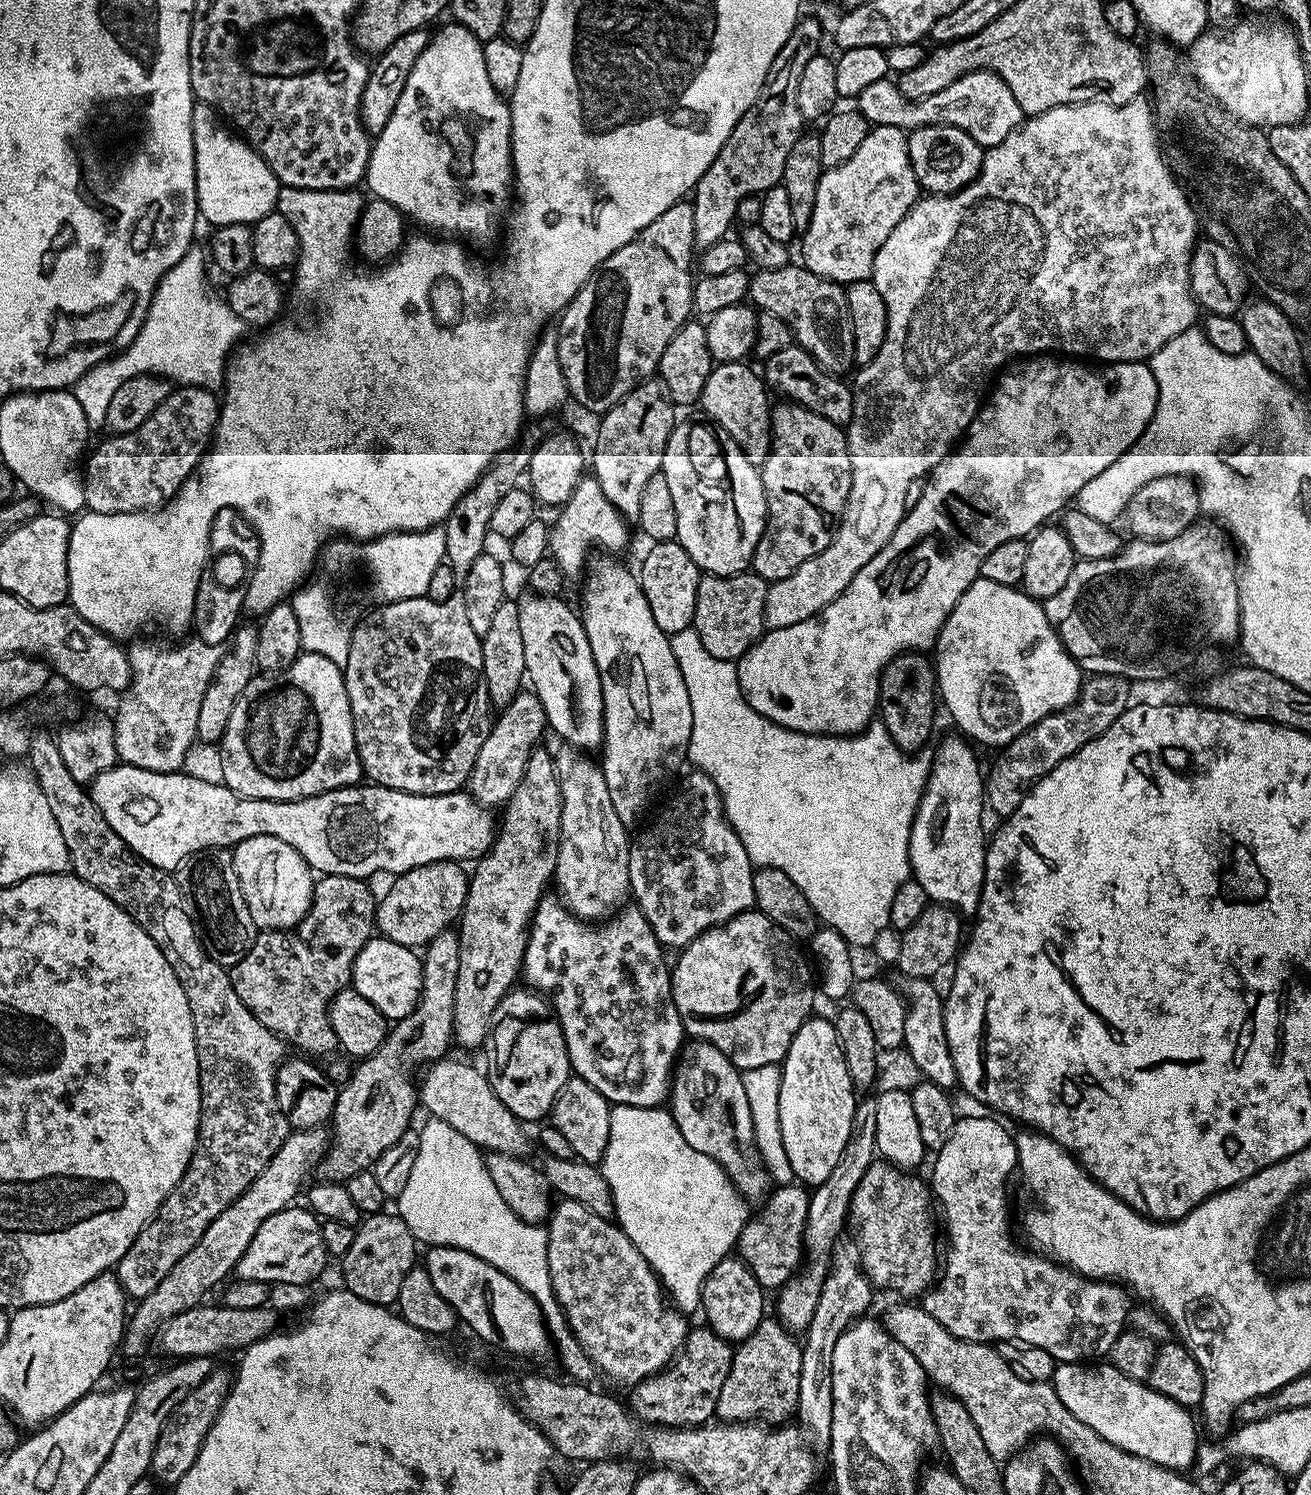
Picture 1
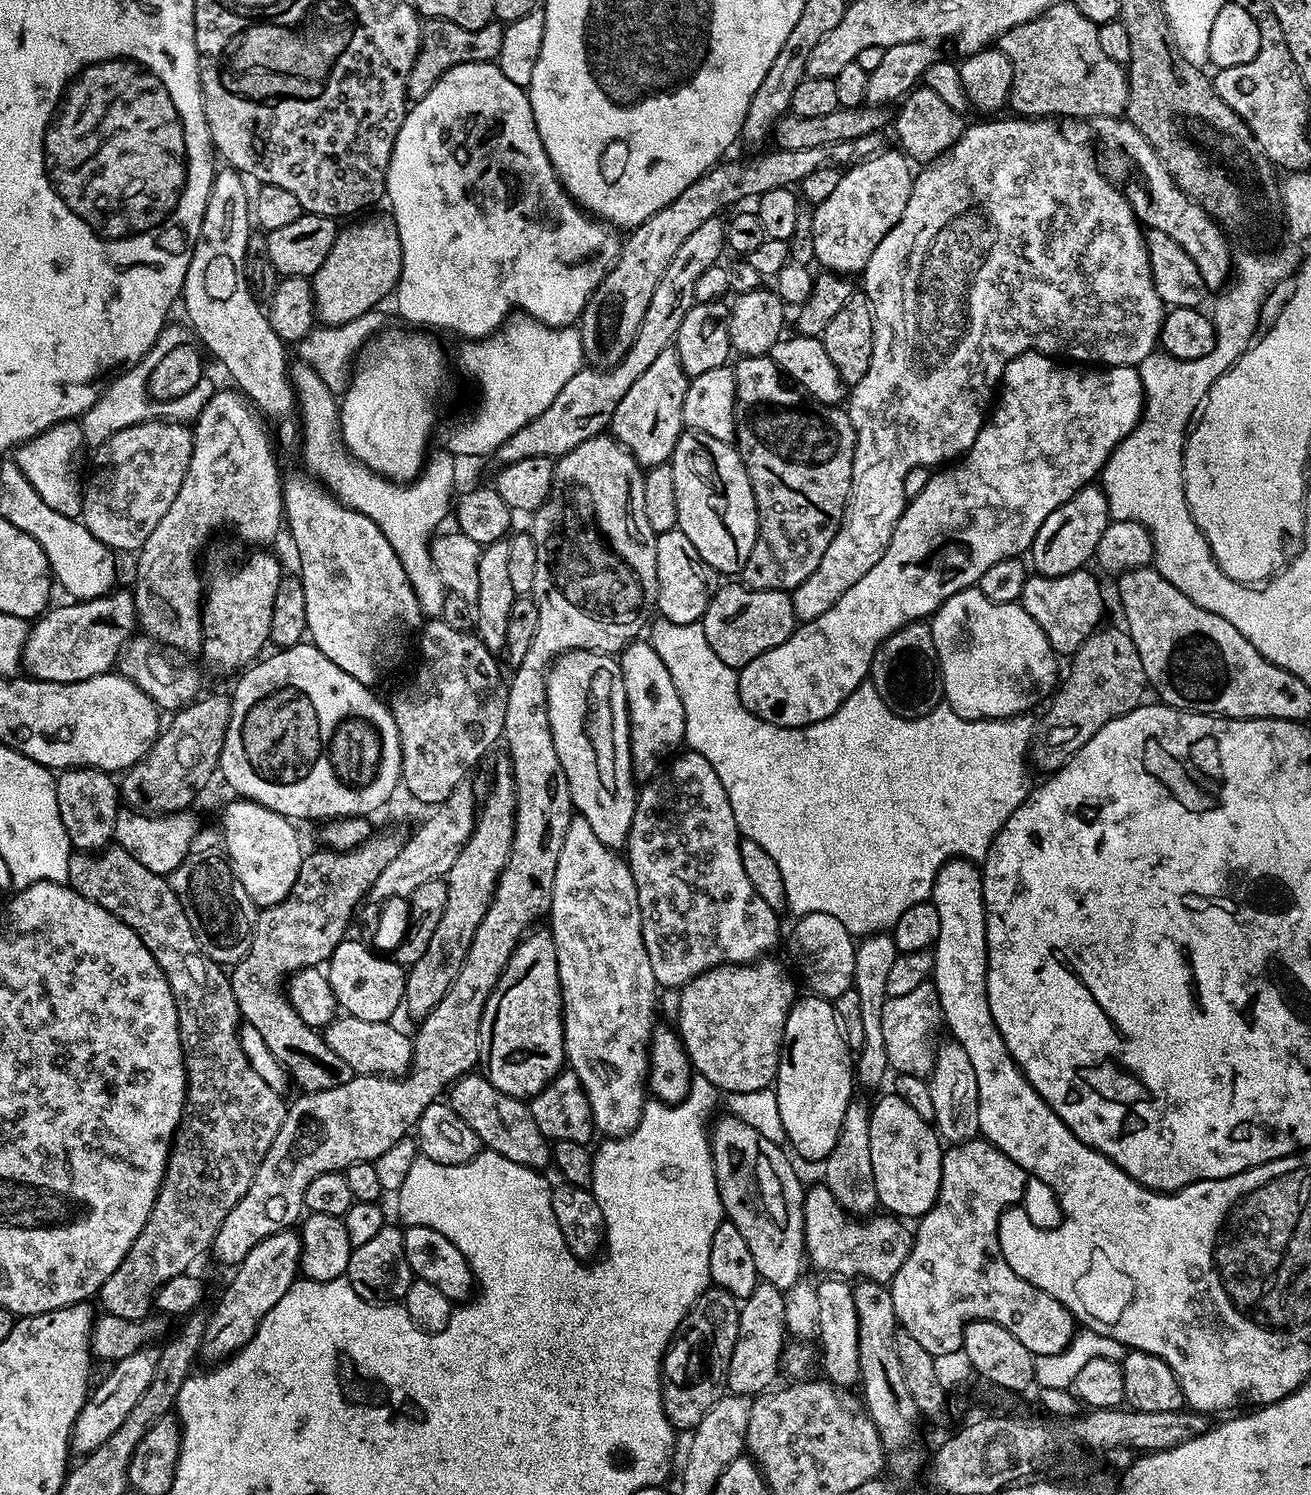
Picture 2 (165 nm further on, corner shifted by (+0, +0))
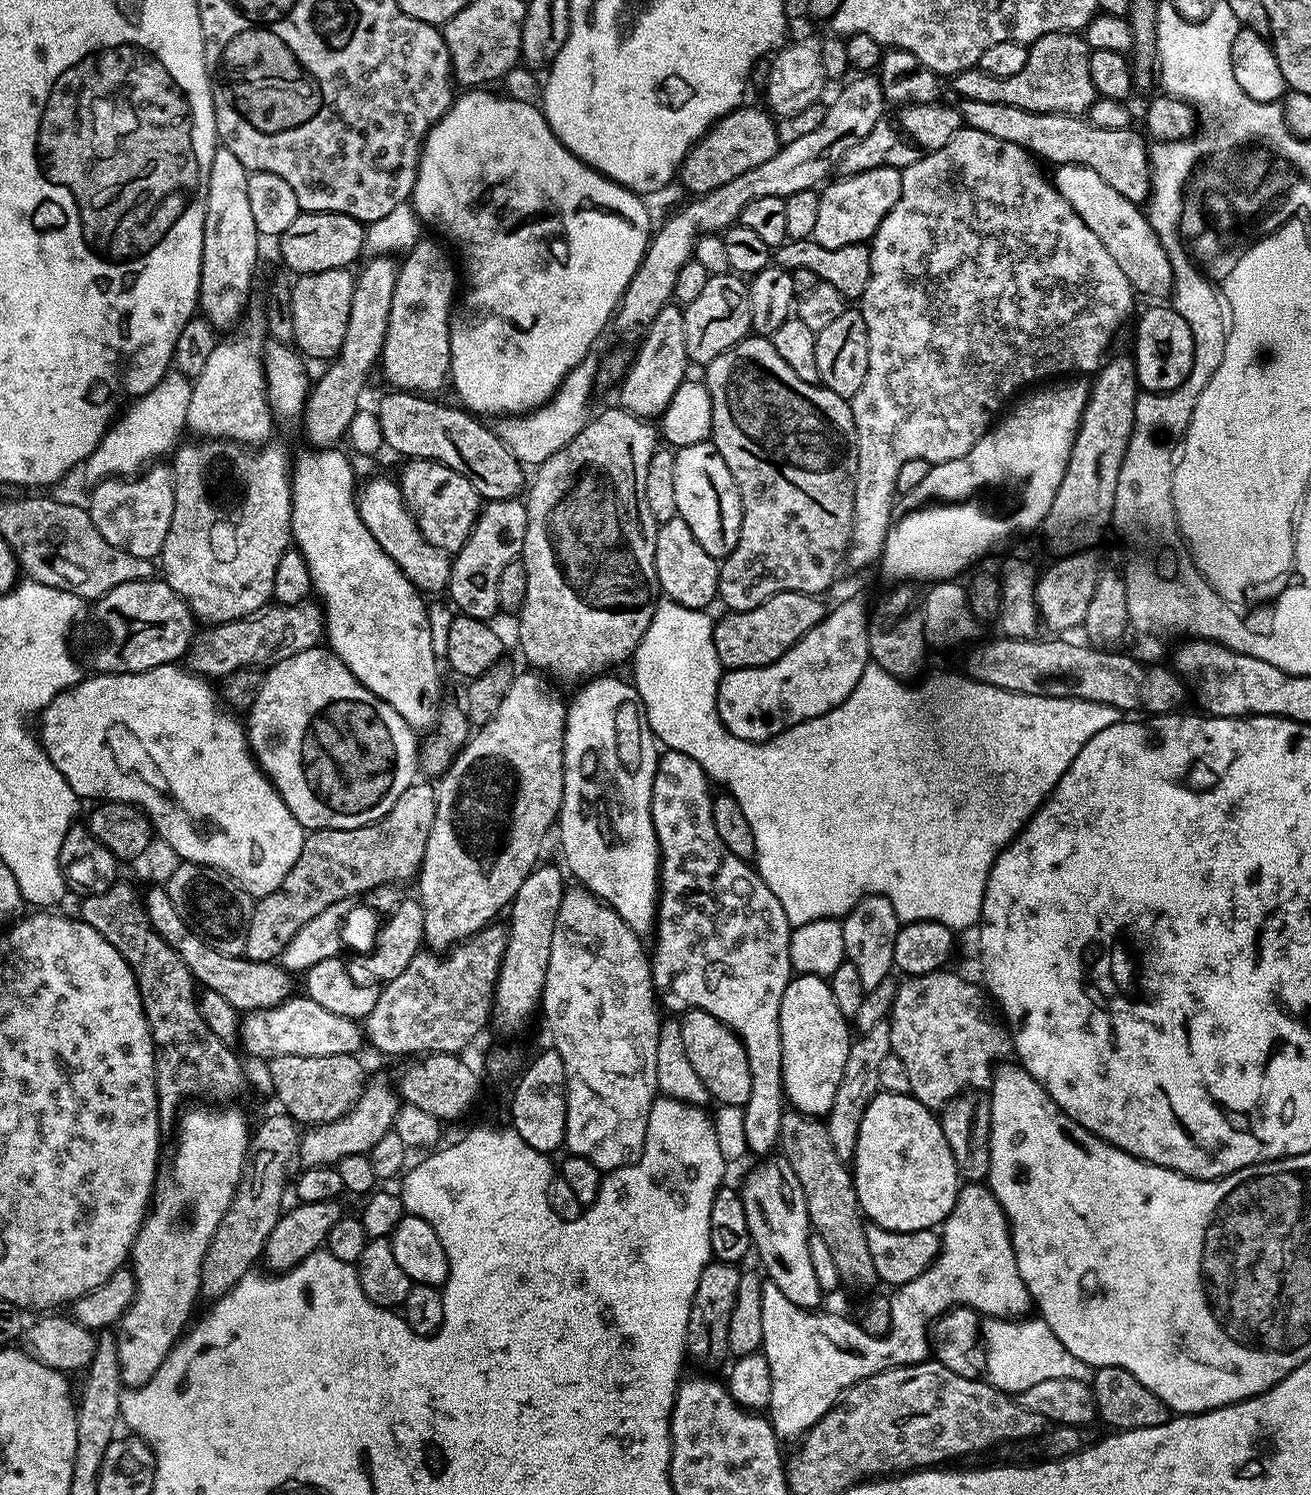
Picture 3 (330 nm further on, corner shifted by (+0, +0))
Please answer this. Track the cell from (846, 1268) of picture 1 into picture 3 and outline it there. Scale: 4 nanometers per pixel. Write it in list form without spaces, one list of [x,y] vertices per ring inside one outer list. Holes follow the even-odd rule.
[[[887,1020],[878,1022],[878,1026],[857,1035],[848,1045],[846,1070],[842,1070],[842,1082],[838,1082],[838,1094],[834,1094],[834,1106],[826,1117],[830,1140],[834,1142],[834,1150],[838,1158],[842,1158],[845,1162],[851,1161],[856,1152],[858,1126],[862,1124],[862,1114],[866,1114],[866,1106],[870,1106],[870,1102],[880,1091],[878,1068],[882,1066],[882,1061],[891,1055],[890,1026]]]

